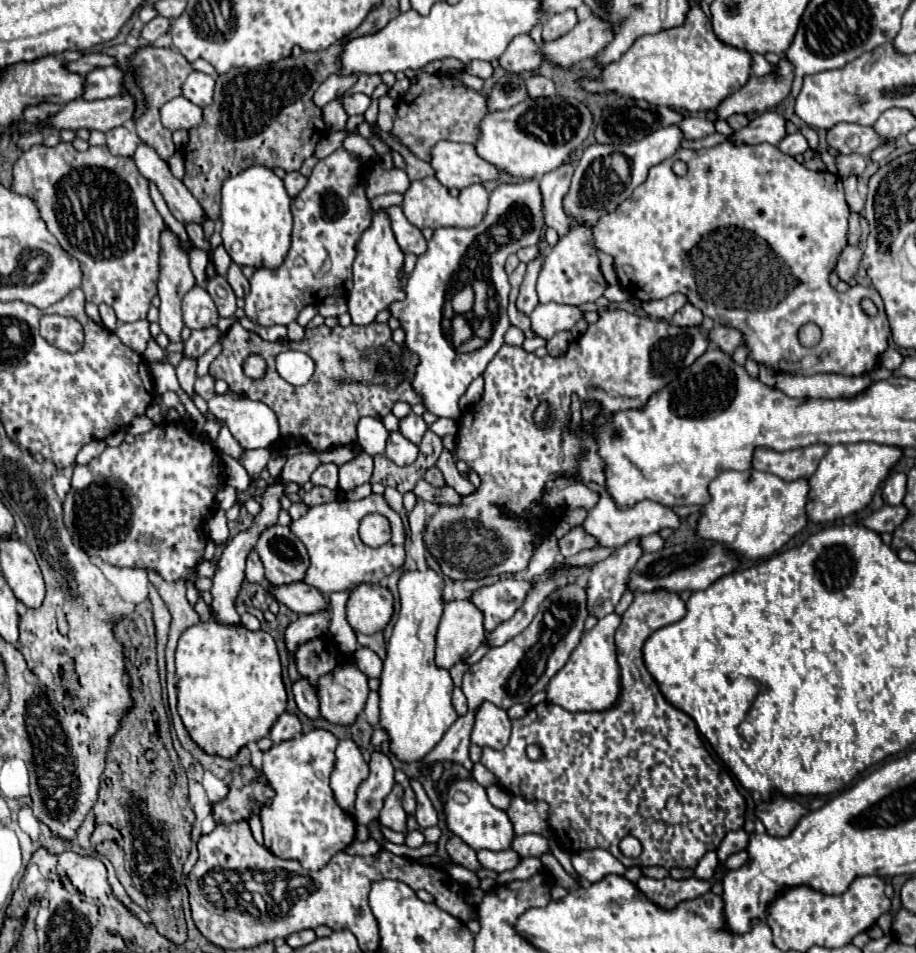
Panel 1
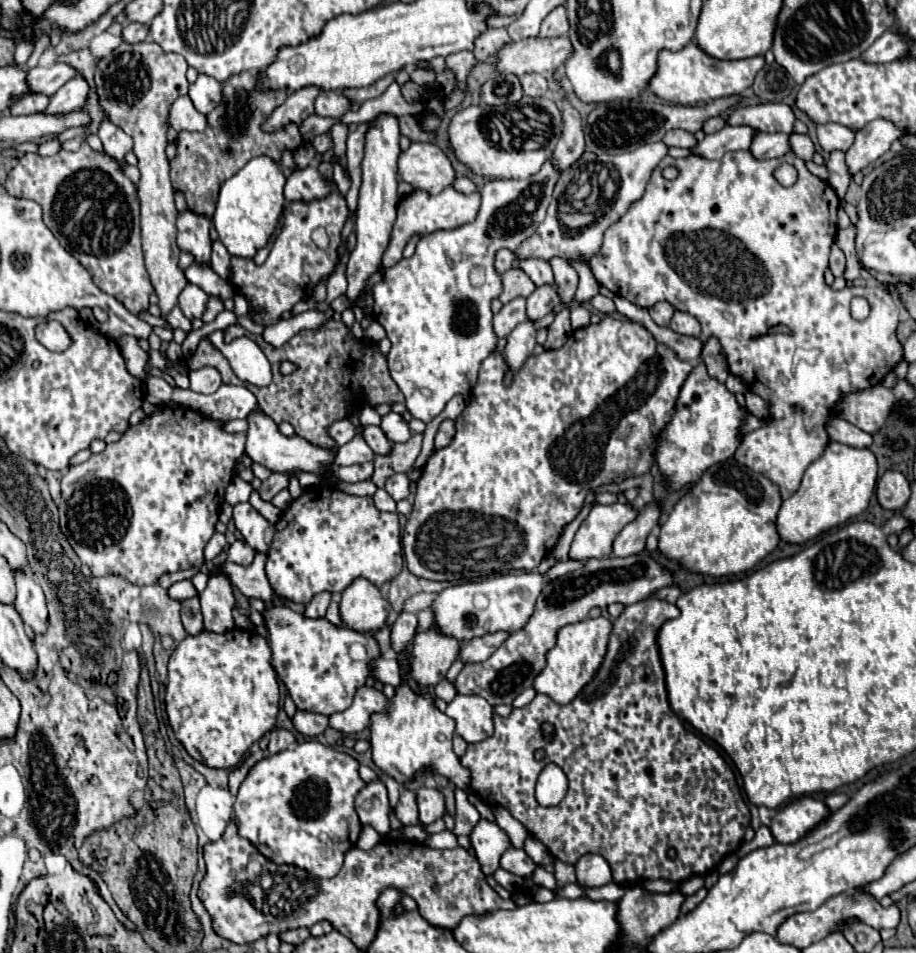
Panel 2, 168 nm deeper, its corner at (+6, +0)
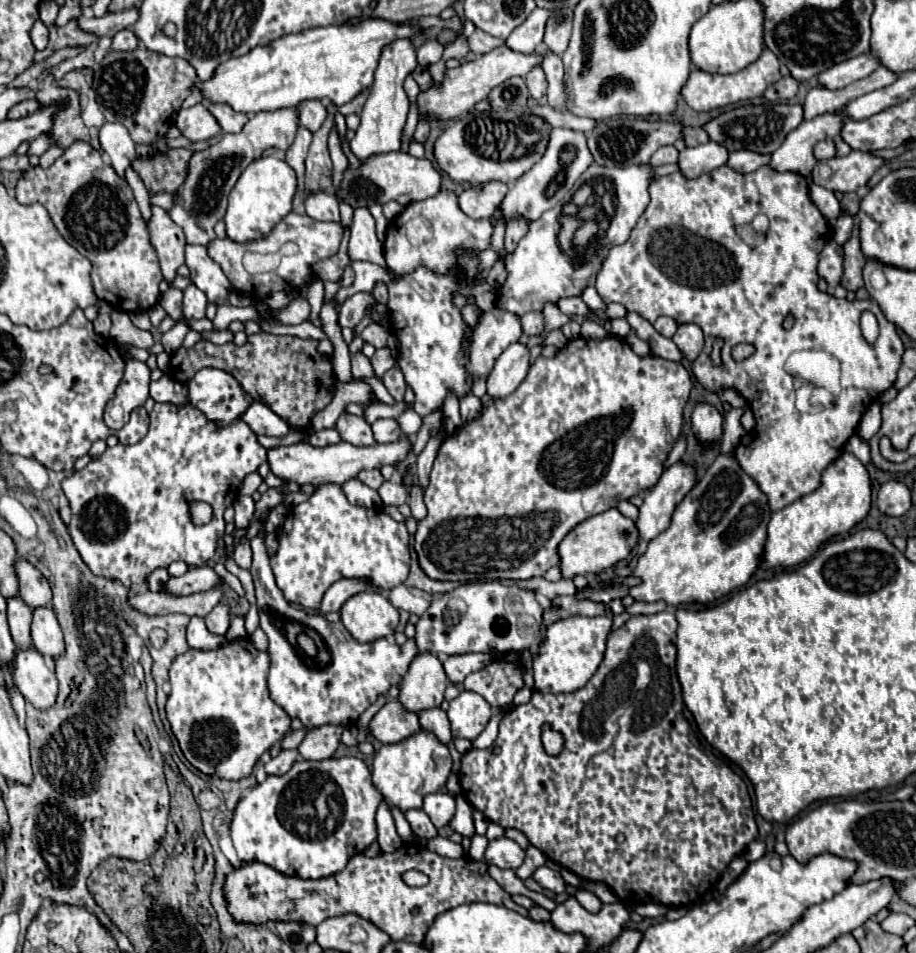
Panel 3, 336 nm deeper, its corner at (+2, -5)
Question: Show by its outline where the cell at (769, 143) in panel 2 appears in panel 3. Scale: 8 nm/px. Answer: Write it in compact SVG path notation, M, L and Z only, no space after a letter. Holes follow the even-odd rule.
M736 151L736 153L728 155L726 165L734 167L734 171L750 173L750 171L756 171L758 167L768 165L768 159L770 159L768 155L760 155L760 153L754 153L754 151Z

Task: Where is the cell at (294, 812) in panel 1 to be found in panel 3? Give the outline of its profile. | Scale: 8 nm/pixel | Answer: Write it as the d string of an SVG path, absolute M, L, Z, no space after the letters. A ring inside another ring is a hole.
M358 757L326 759L326 761L296 761L294 767L282 775L268 775L264 783L256 785L234 811L230 823L230 837L234 849L244 863L260 861L272 869L302 879L322 879L330 877L346 867L350 857L362 853L376 841L376 809L382 801L382 795L372 785L370 771L366 763ZM298 819L308 823L308 829L298 829Z

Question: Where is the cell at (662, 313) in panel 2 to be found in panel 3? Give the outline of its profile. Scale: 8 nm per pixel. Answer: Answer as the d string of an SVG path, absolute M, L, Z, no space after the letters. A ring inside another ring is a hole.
M658 317L656 323L654 323L654 329L656 329L660 335L664 335L664 337L672 337L674 331L676 331L676 327L678 327L676 321L670 319L670 317Z

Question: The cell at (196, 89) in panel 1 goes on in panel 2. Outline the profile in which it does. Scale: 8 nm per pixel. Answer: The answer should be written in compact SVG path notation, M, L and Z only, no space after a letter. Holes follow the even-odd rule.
M198 74L196 82L190 84L190 88L188 88L188 96L198 112L208 114L220 102L220 96L222 96L220 88L222 86L218 80L214 80L206 74Z

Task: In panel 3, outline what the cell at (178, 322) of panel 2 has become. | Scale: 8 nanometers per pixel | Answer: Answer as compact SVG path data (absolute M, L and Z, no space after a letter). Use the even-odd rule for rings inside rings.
M170 287L166 293L162 293L160 305L166 309L166 313L174 321L180 321L182 319L182 291L180 289L172 289Z

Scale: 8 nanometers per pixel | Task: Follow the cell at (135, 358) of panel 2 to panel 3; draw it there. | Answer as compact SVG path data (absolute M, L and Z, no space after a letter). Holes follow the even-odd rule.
M138 359L128 361L122 383L118 385L114 399L110 399L104 411L104 421L110 429L114 431L122 429L128 423L130 413L136 407L144 405L144 401L150 397L148 385L150 385L150 369L146 367L146 363Z

